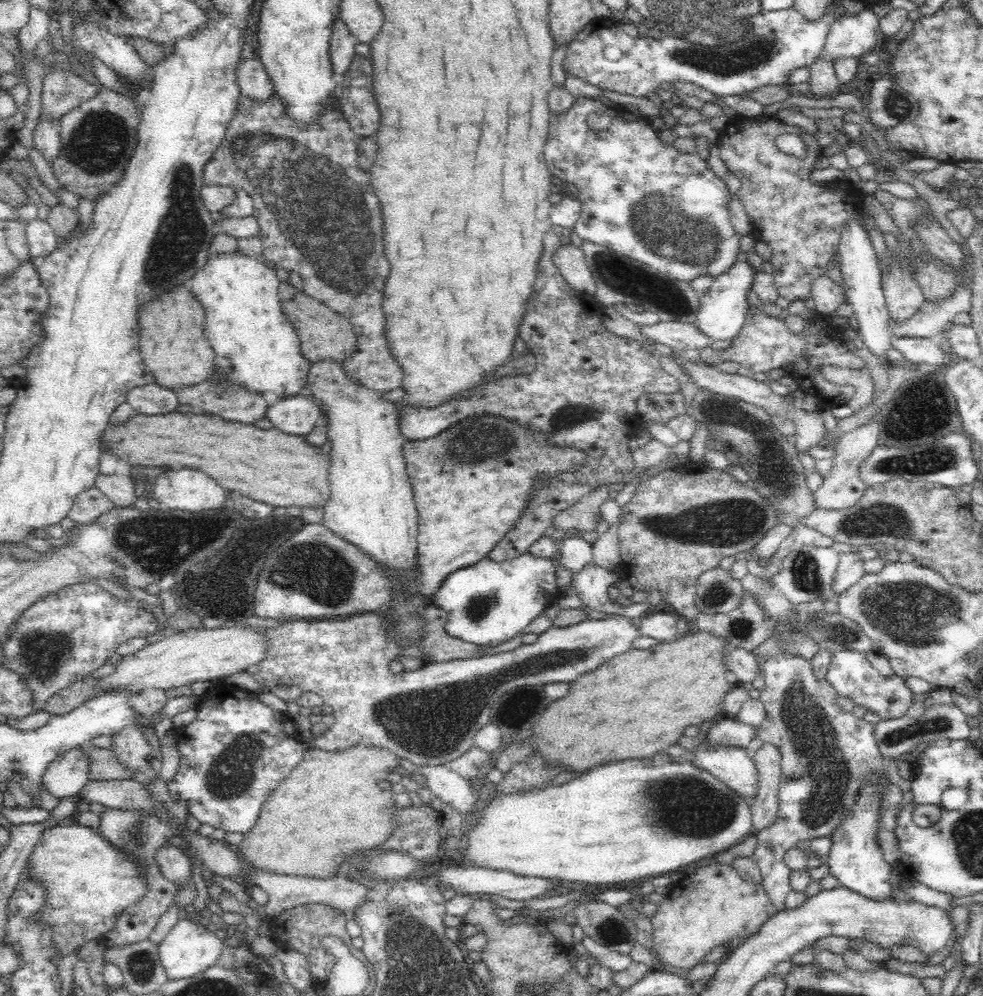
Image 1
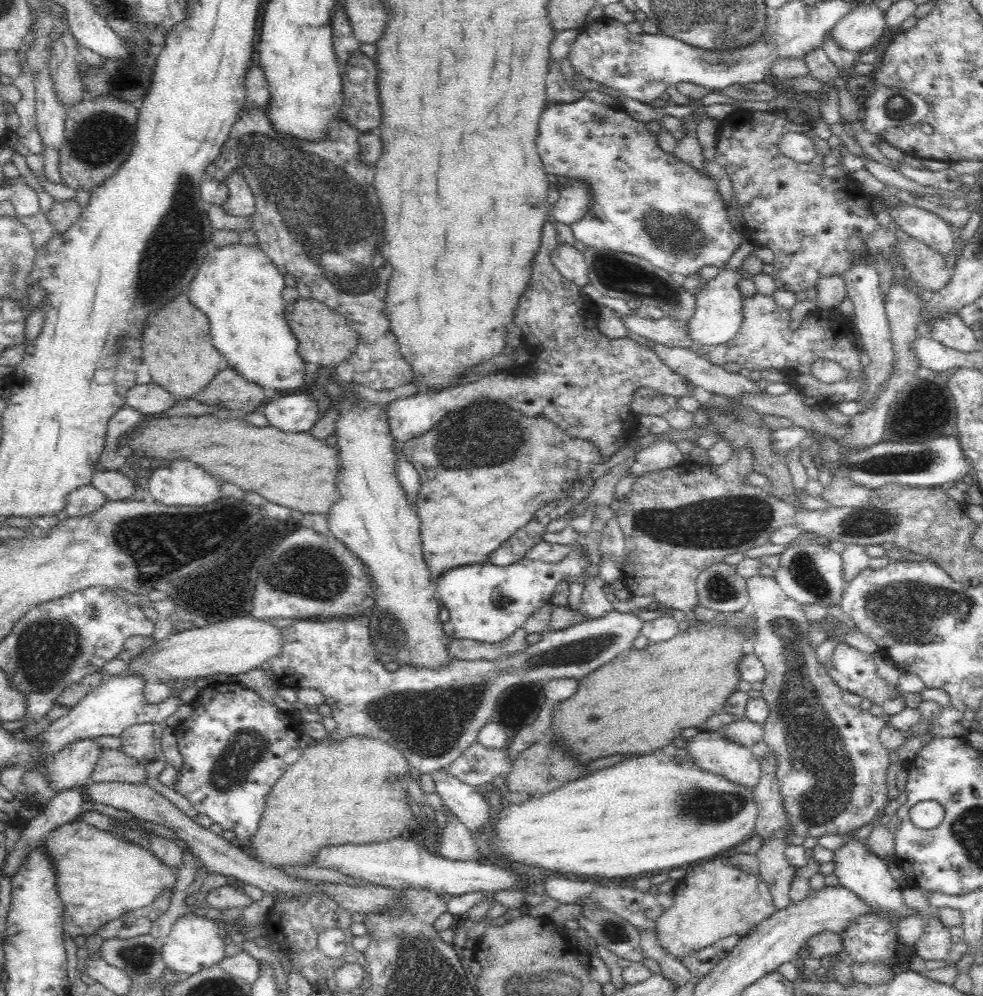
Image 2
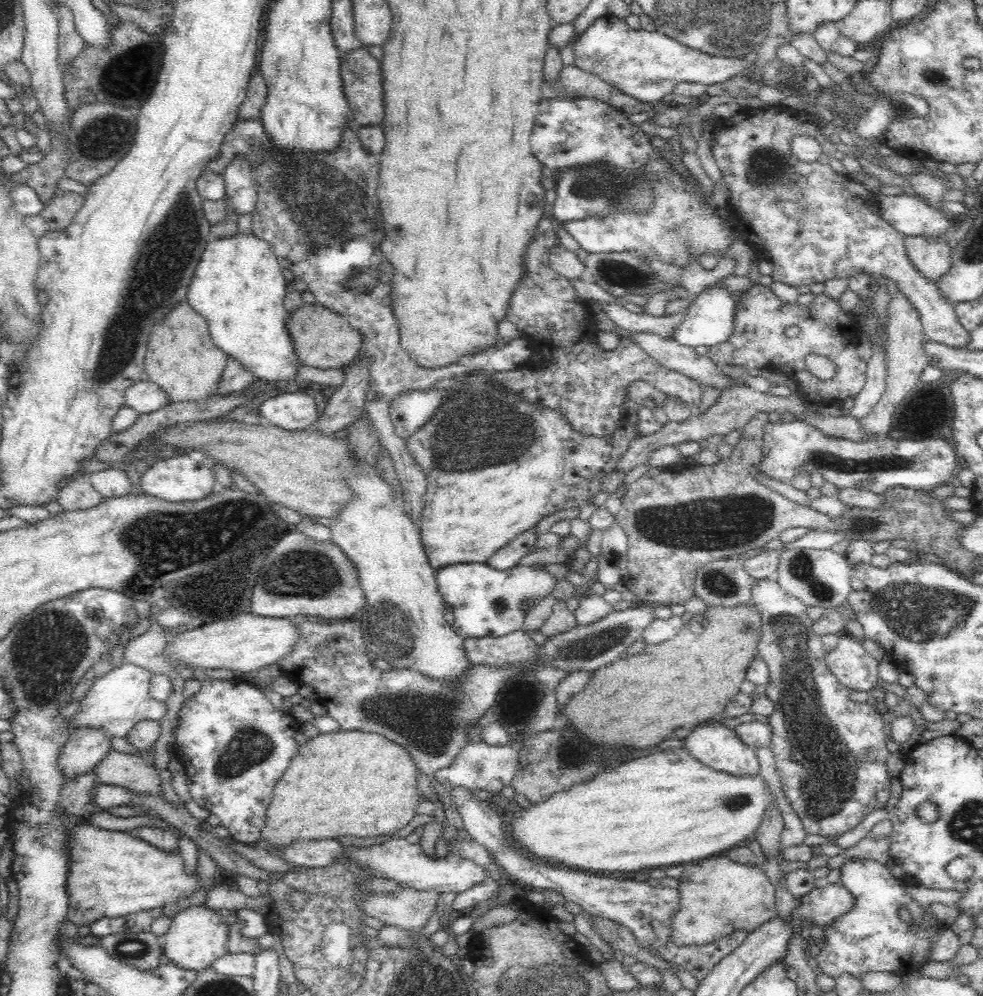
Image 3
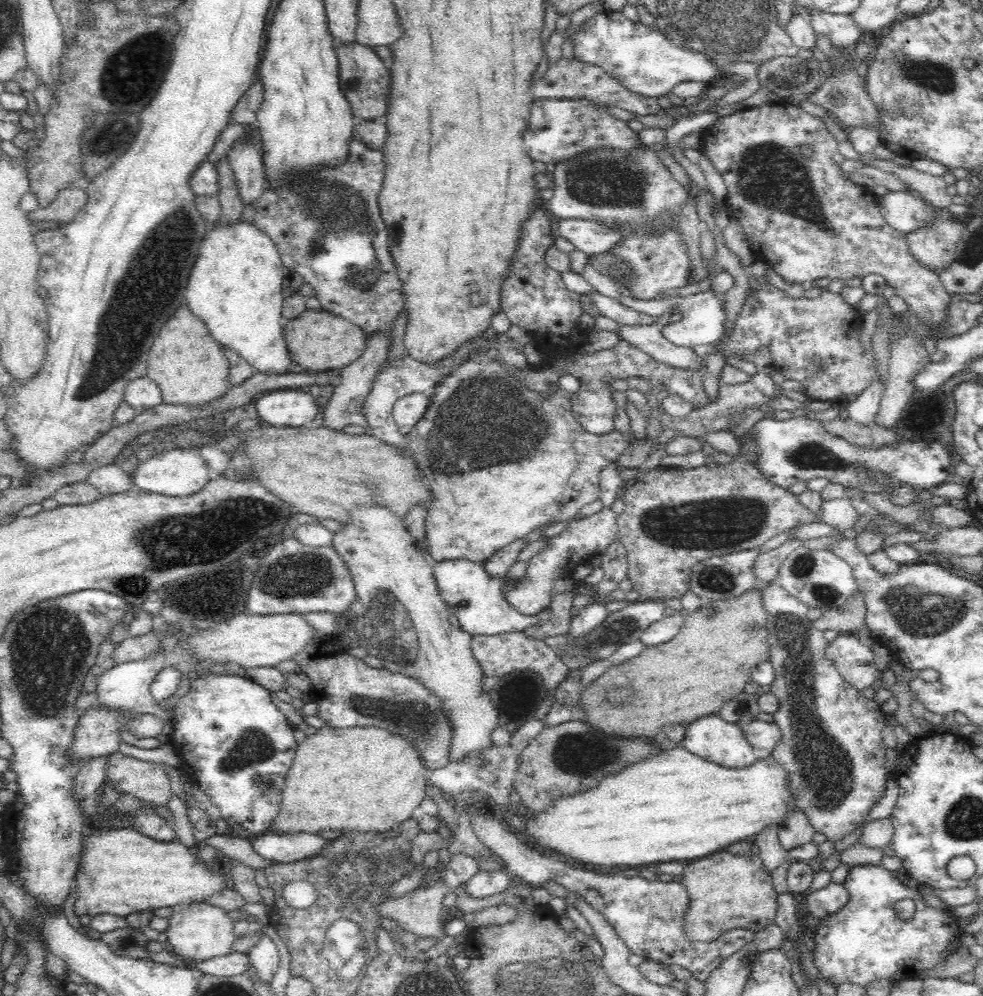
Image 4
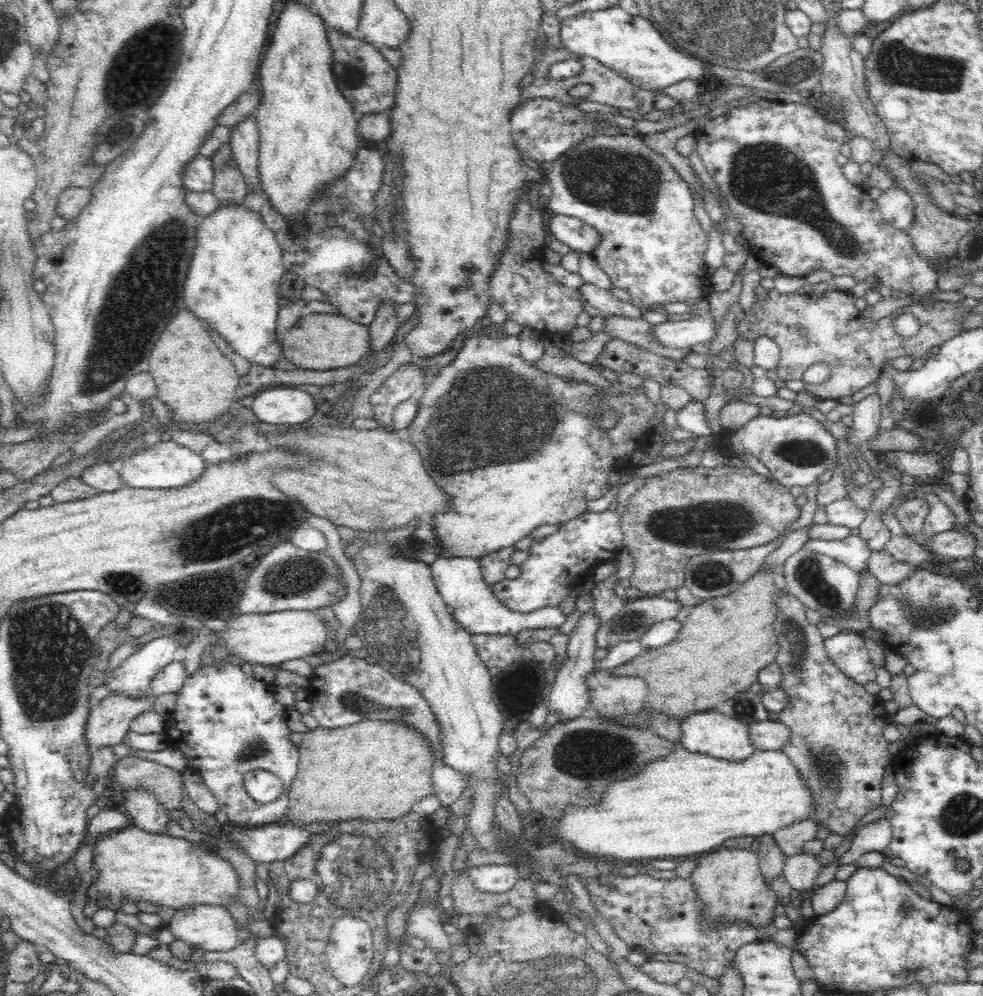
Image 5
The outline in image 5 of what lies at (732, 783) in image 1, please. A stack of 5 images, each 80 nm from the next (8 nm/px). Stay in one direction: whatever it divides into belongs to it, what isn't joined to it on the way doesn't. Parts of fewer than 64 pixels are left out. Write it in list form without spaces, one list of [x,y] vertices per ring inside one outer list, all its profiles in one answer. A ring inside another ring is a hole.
[[[715,709],[688,714],[680,720],[680,732],[678,744],[691,753],[707,754],[724,760],[744,760],[752,756],[755,749],[749,737],[749,725]]]

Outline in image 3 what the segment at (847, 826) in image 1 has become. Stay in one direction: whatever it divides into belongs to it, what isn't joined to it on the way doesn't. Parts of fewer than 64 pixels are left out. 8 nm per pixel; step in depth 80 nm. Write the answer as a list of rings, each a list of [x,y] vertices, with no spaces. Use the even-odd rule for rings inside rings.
[[[851,860],[841,866],[840,884],[847,888],[854,897],[854,906],[826,926],[822,926],[824,946],[820,946],[817,955],[819,972],[823,972],[833,979],[844,973],[860,979],[869,972],[894,972],[902,976],[920,968],[929,962],[929,954],[933,947],[935,936],[946,929],[944,922],[939,922],[928,908],[922,907],[919,902],[913,900],[912,895],[907,893],[906,886],[902,885],[898,877],[894,877],[883,865],[874,860]],[[898,906],[910,908],[911,920],[905,922],[898,917]]]

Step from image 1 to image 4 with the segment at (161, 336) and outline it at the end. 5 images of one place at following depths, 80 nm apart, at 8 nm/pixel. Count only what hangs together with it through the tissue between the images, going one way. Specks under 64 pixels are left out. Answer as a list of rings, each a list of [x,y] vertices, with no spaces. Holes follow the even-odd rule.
[[[187,305],[176,310],[153,340],[147,377],[160,387],[162,402],[186,407],[203,407],[218,401],[234,386],[229,381],[229,360],[224,356],[220,343],[214,340],[206,325]]]

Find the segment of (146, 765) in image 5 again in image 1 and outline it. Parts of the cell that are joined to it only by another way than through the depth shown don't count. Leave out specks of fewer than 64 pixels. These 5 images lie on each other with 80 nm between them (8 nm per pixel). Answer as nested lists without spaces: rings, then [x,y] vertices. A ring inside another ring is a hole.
[[[92,744],[85,746],[85,752],[90,757],[90,781],[132,779],[133,770],[124,766],[113,749],[100,748]]]

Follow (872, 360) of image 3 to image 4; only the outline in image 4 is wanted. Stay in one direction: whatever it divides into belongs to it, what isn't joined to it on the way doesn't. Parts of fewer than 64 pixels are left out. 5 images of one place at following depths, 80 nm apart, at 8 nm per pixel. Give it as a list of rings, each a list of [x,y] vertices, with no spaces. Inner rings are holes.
[[[876,378],[868,388],[865,388],[846,408],[849,417],[860,425],[869,427],[875,424],[875,418],[879,411],[880,401],[885,387]]]

